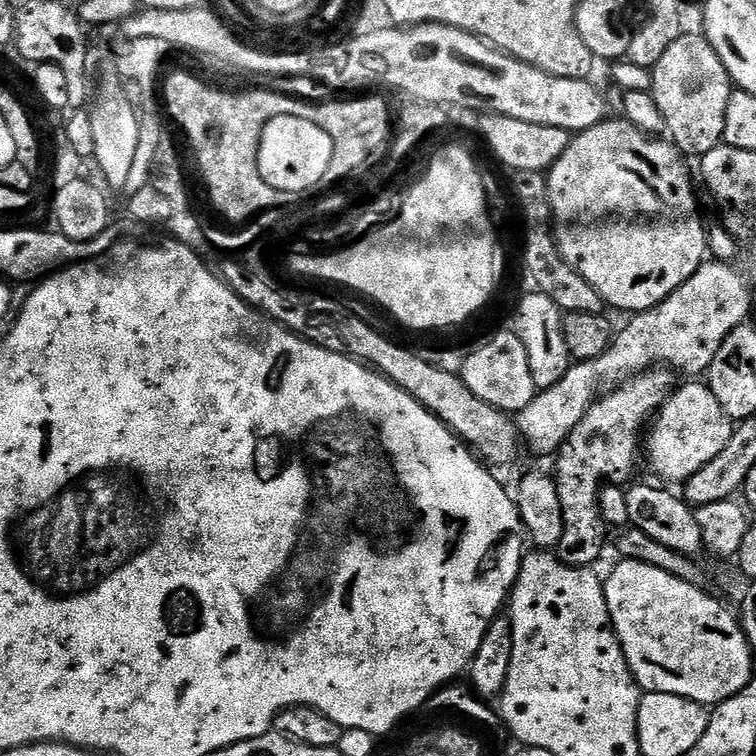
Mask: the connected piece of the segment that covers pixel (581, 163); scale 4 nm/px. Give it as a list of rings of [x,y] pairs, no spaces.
[[[605,118],[601,124],[595,124],[590,130],[575,133],[569,139],[566,150],[552,167],[547,169],[546,179],[548,182],[548,209],[552,211],[551,223],[554,225],[554,235],[556,245],[562,254],[565,262],[573,268],[598,294],[603,298],[605,305],[609,309],[621,308],[627,314],[645,312],[650,310],[655,304],[661,304],[666,297],[678,286],[685,284],[695,272],[700,269],[700,265],[705,263],[708,251],[708,233],[706,225],[700,221],[700,216],[696,213],[696,196],[692,193],[692,176],[688,173],[685,157],[677,150],[676,145],[667,139],[651,140],[640,128],[635,128],[628,120],[612,120]]]

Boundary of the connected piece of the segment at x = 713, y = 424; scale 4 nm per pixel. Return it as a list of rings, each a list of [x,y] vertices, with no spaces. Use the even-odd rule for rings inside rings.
[[[681,383],[667,402],[662,405],[651,421],[646,432],[646,460],[648,456],[648,468],[656,476],[661,476],[664,480],[677,480],[683,482],[689,480],[706,462],[714,462],[718,454],[722,454],[726,442],[730,442],[734,421],[722,410],[718,398],[714,398],[711,388],[707,383],[684,384]]]

